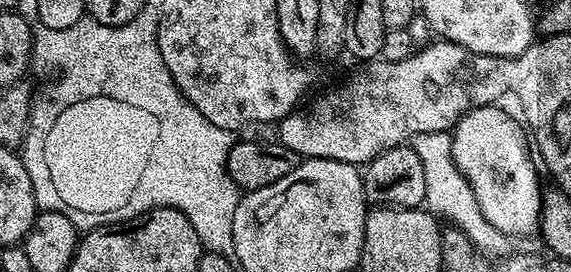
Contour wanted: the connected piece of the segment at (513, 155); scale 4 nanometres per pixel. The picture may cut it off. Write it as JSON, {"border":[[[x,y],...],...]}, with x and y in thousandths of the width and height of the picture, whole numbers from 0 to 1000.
{"border":[[[869,382],[834,393],[832,404],[816,408],[792,471],[792,585],[799,614],[811,636],[814,662],[825,680],[827,706],[839,750],[846,798],[867,842],[893,871],[905,864],[930,864],[942,853],[947,813],[947,735],[951,688],[944,680],[940,629],[930,585],[933,563],[930,533],[918,482],[904,445],[884,408],[874,401]]]}

